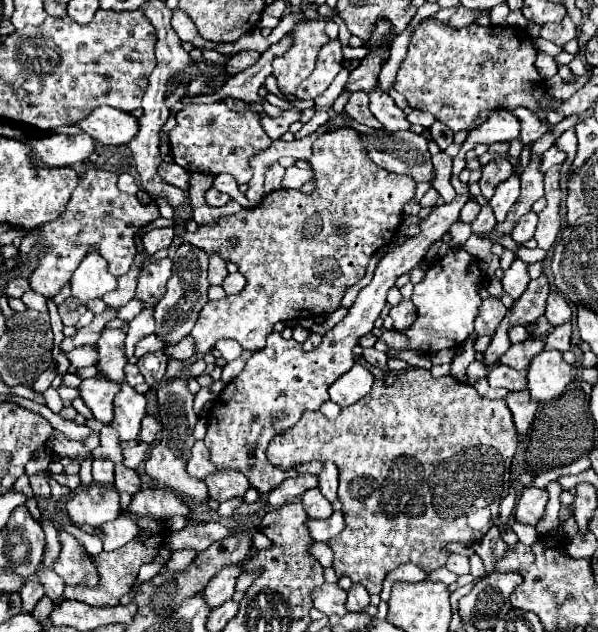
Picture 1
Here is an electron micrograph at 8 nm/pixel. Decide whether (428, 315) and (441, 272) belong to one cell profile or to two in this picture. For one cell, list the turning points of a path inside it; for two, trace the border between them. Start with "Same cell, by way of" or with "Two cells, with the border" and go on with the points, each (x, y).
Same cell, by way of (431, 294)

